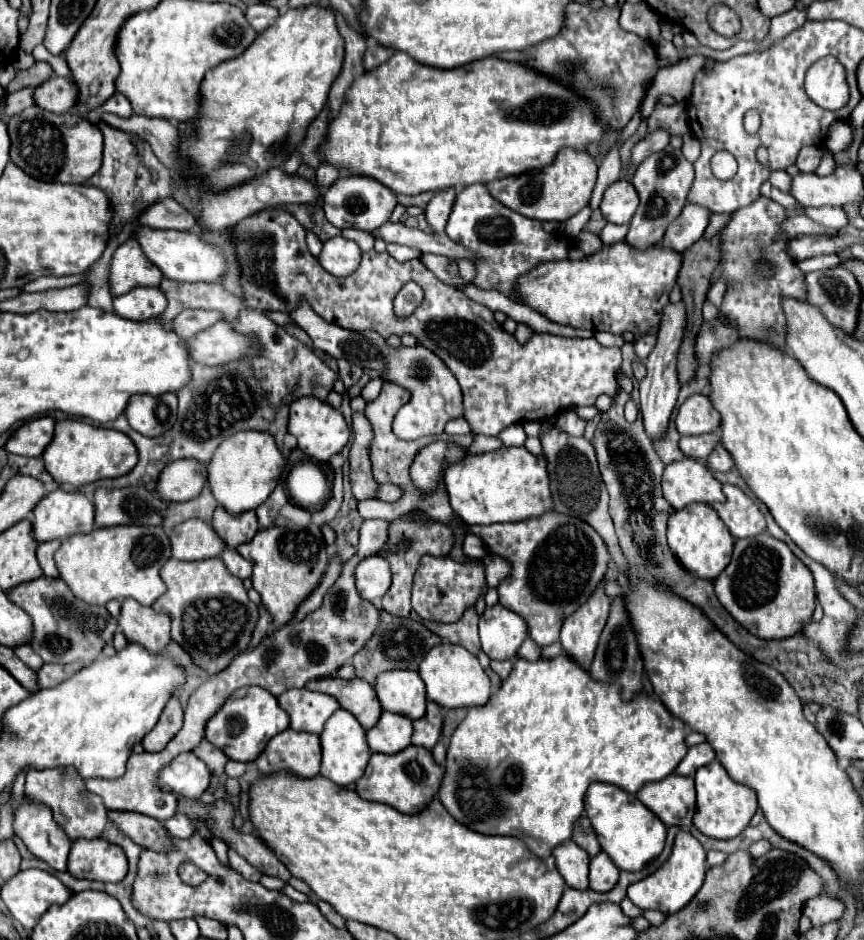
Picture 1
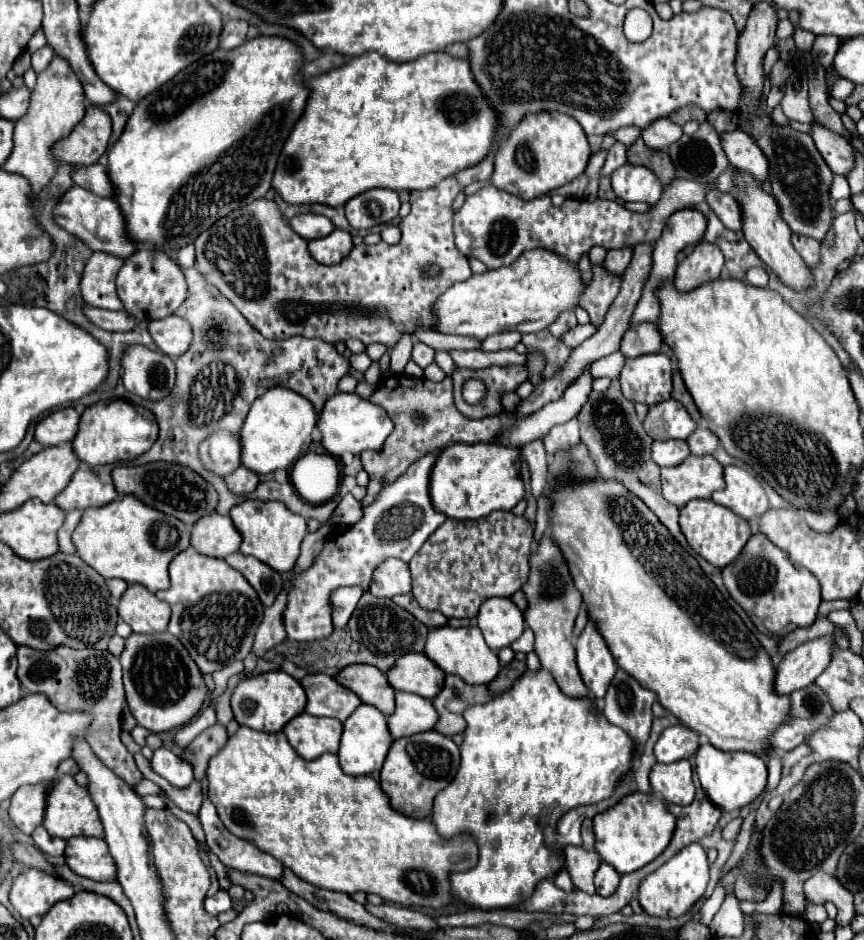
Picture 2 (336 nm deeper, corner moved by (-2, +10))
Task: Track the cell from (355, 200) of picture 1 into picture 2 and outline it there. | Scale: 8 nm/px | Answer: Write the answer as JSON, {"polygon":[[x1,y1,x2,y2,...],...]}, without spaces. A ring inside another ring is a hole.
{"polygon":[[369,189,345,203,345,215,355,229,387,225,399,215,401,201,391,189]]}

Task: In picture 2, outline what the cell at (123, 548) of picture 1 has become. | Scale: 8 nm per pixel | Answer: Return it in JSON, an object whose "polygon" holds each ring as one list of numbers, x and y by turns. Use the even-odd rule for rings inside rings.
{"polygon":[[119,497,103,507,83,511,81,523,73,531,77,555,105,579,139,583,151,593,169,587,167,567,171,559,189,547,187,525,141,505,137,497]]}

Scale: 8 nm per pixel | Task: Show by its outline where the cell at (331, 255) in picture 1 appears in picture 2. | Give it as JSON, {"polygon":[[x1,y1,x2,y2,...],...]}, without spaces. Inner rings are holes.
{"polygon":[[335,229,327,237,309,241,309,249,313,253,313,259,323,265,337,265,341,263,353,249,351,235,347,231]]}

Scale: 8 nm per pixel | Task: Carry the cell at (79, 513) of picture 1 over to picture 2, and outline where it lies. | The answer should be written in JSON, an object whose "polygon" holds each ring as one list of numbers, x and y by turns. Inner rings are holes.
{"polygon":[[77,469,69,485,61,491,61,495,55,497,55,505,63,511,83,511,87,507,101,507,111,503,115,497,117,491,111,483,101,483,91,469]]}

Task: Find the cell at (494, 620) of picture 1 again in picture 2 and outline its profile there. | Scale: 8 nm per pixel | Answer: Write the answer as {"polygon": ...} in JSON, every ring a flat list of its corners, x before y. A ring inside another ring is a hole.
{"polygon":[[503,597,483,601,477,615,477,625,483,631,485,643,493,651,509,647,515,639,521,637,525,629,523,613,519,611,519,607,511,599]]}

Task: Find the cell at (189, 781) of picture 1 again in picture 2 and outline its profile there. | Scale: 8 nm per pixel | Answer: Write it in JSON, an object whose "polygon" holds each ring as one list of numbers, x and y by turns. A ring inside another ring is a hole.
{"polygon":[[165,747,153,753,151,765,155,773,159,773,163,779,167,779,175,787,187,787,193,781,193,767]]}

